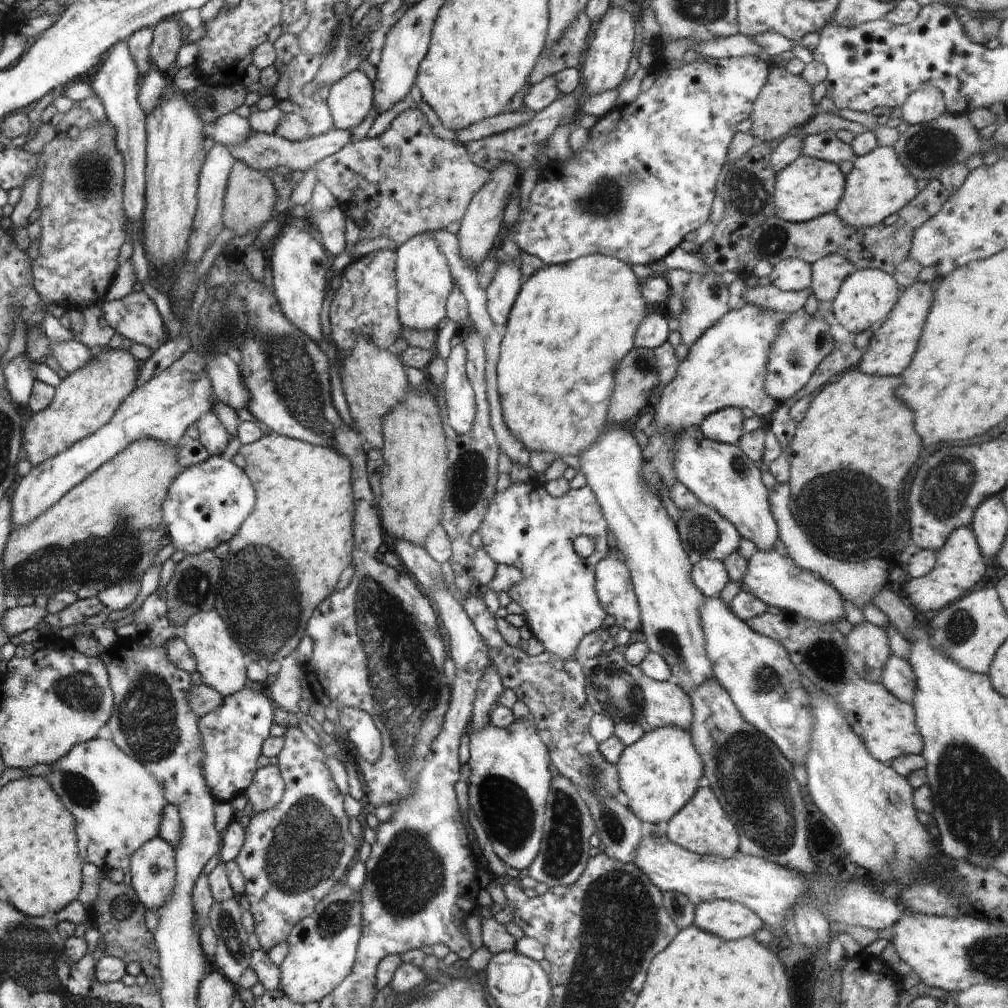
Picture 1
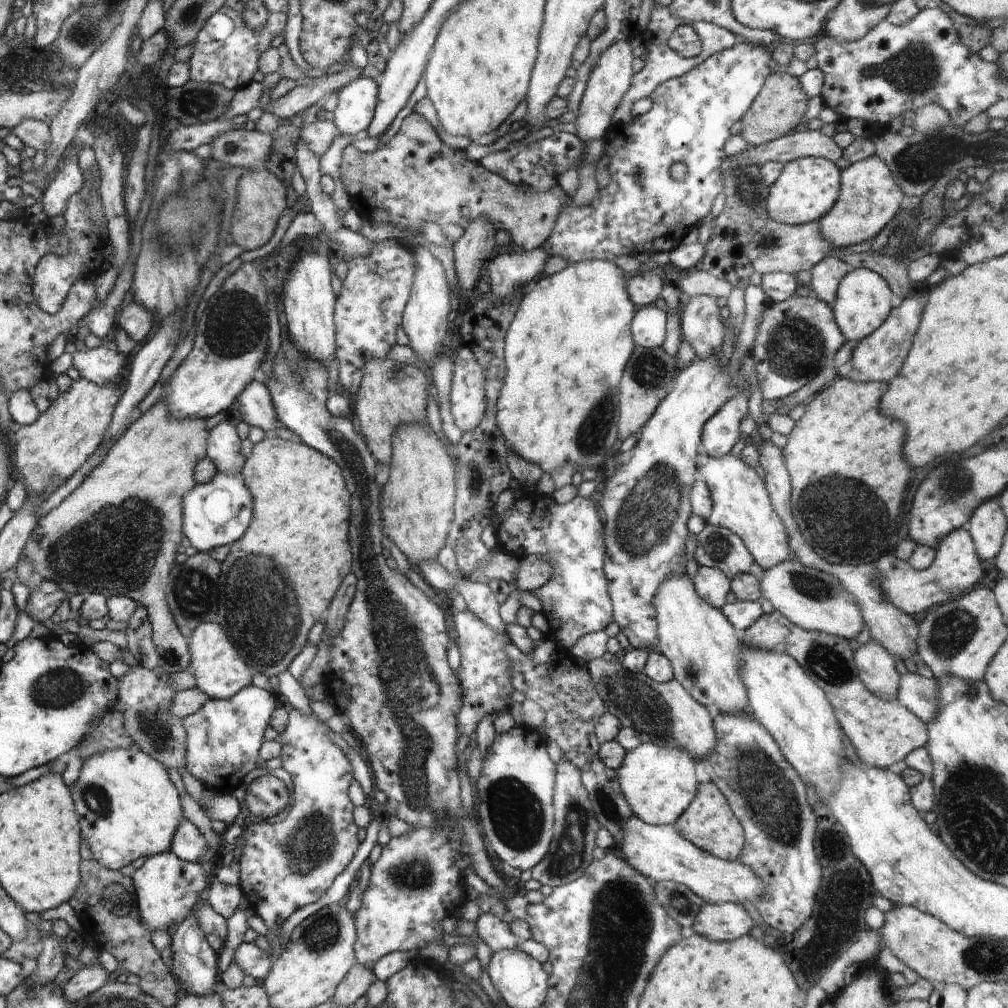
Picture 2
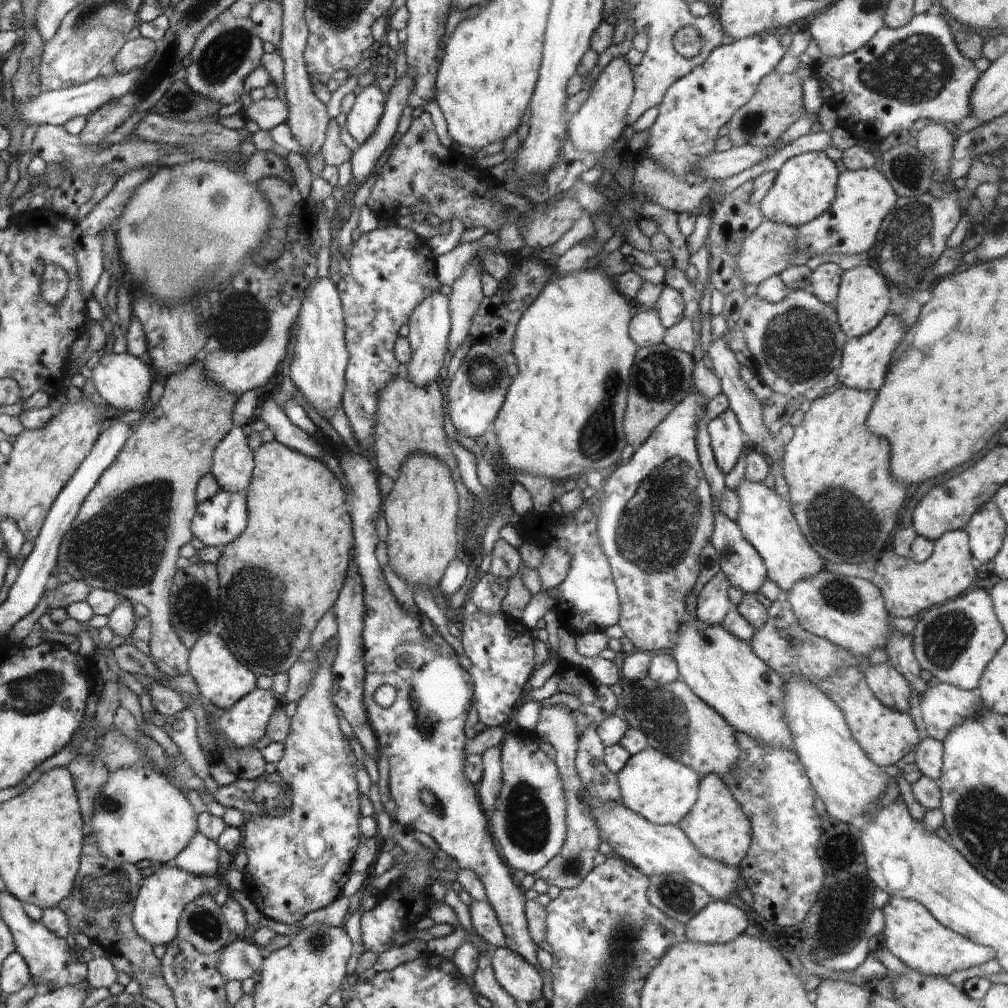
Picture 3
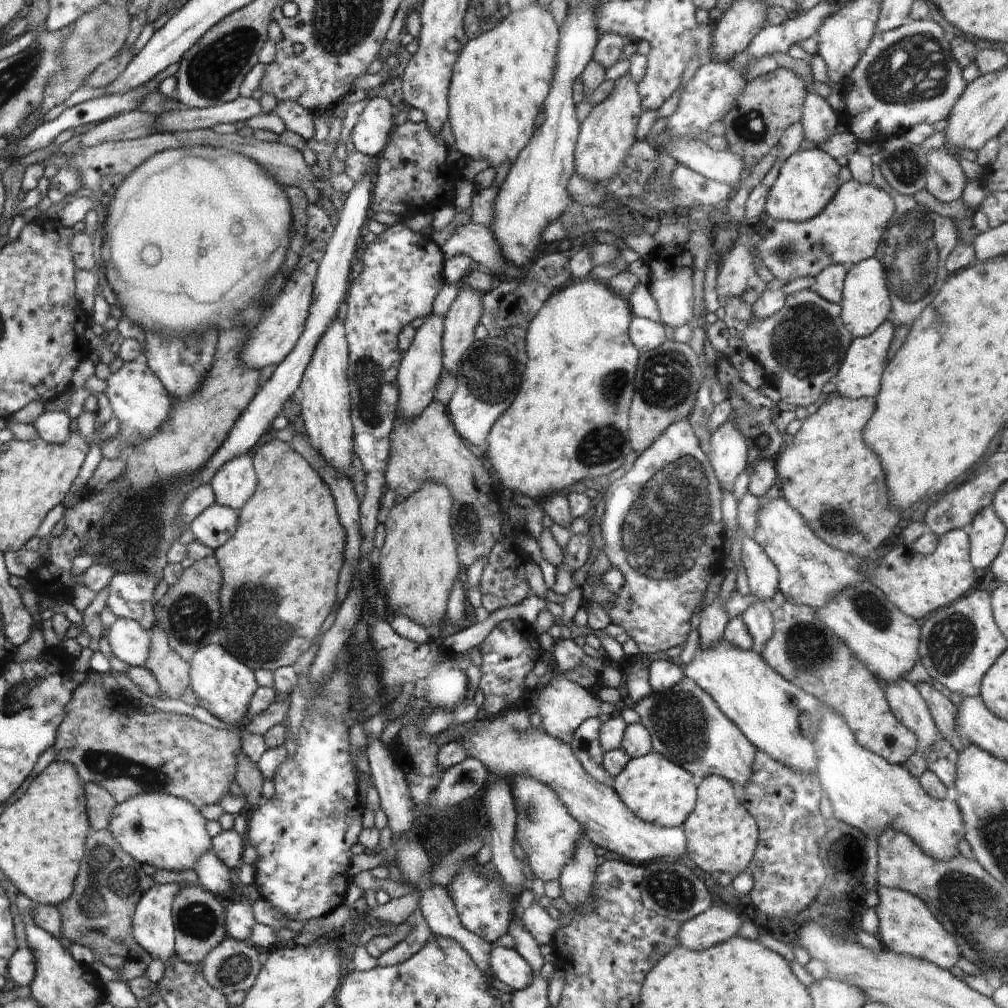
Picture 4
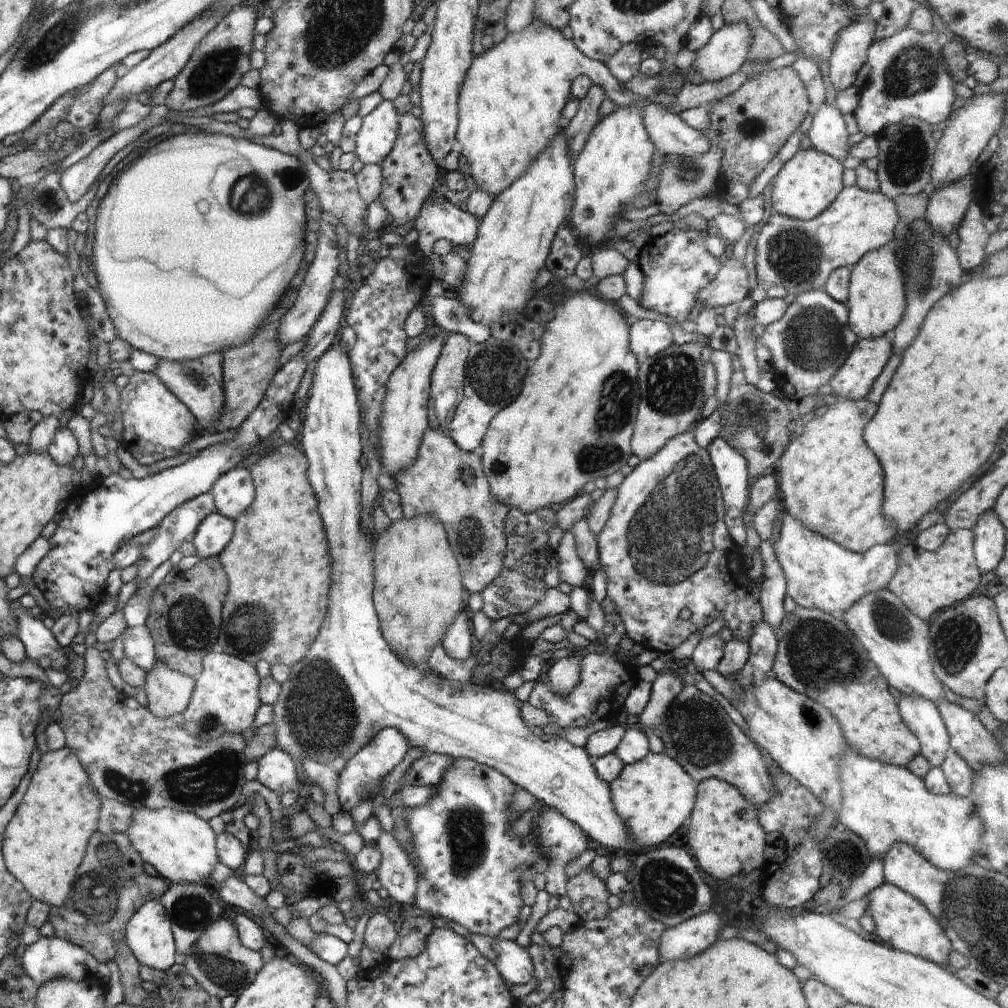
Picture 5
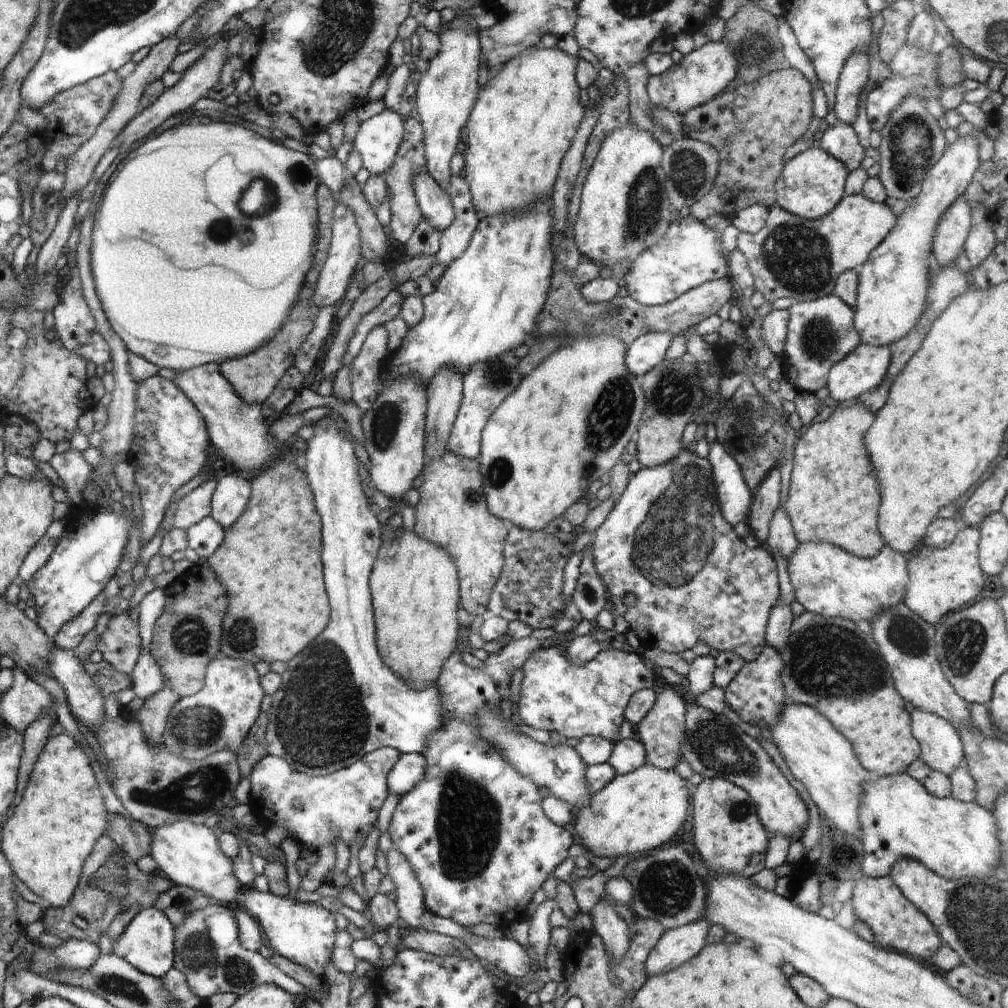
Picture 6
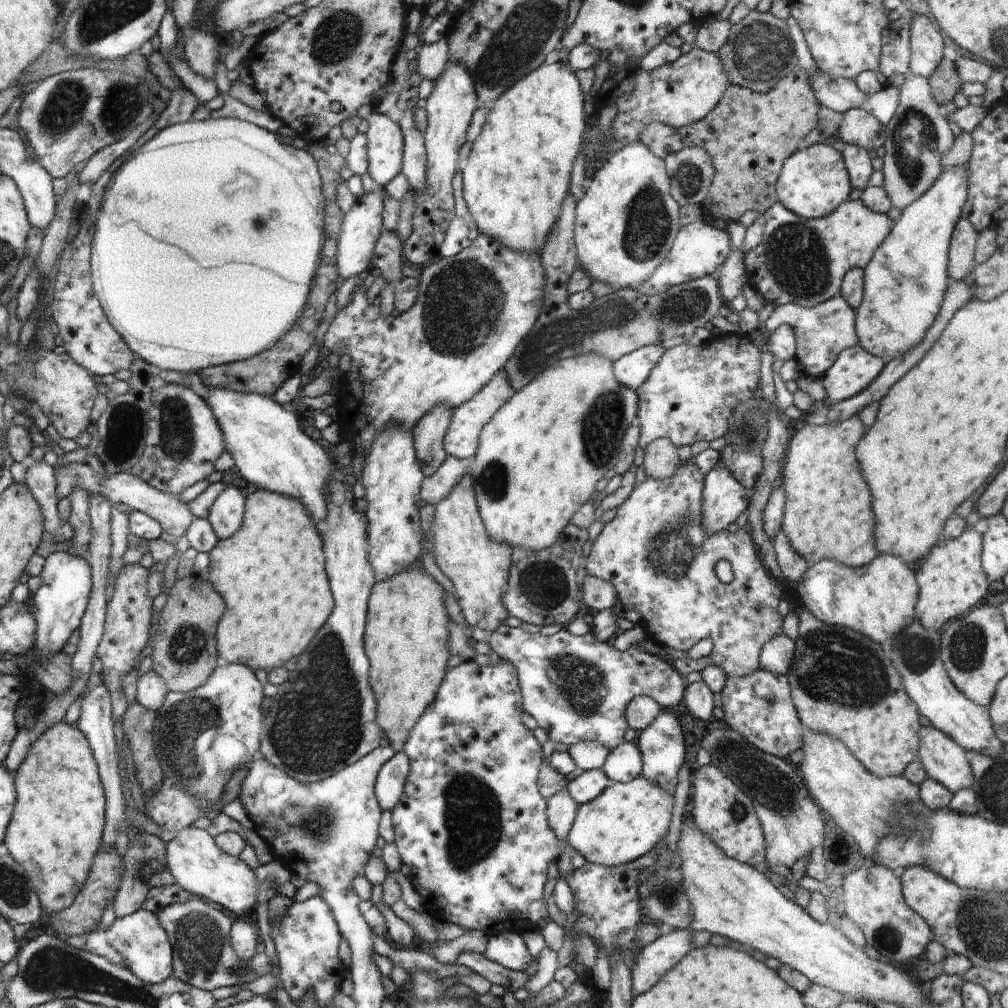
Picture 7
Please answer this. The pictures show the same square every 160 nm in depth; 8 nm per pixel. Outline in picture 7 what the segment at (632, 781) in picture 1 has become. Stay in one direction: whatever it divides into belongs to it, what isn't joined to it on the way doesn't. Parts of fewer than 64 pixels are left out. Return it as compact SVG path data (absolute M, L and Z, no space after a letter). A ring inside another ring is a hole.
M636 776L630 782L612 782L598 797L579 806L567 835L569 847L587 862L601 866L623 866L640 859L660 844L672 820L674 794Z

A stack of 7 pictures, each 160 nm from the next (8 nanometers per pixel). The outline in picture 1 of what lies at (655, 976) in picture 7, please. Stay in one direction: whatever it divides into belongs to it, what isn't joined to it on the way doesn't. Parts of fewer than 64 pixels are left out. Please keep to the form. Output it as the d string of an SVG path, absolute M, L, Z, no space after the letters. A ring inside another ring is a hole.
M712 900L695 906L693 926L723 940L753 937L763 925L750 908L730 900Z

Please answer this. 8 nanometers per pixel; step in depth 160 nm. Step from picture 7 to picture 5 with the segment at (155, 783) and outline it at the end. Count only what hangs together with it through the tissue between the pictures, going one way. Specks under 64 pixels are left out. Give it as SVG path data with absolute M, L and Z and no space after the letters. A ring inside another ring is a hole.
M158 661L152 670L149 670L144 690L147 694L147 707L158 716L165 719L169 716L182 714L192 700L193 688L196 686L194 678L170 668L164 661Z

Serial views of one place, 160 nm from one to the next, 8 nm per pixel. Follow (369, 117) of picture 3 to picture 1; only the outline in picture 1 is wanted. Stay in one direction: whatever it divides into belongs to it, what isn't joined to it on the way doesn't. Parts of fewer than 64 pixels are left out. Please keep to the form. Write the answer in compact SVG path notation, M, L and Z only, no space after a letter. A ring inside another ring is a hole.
M350 70L330 88L328 109L333 129L351 131L374 107L374 90L366 74Z

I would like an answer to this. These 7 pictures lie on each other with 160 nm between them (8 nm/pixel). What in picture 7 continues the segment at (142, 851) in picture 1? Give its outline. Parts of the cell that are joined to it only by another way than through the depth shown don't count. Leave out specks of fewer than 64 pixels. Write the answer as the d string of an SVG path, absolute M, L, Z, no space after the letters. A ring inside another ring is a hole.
M140 909L124 918L117 918L108 928L99 926L97 931L87 936L84 950L104 956L116 966L128 968L132 974L136 974L146 984L160 984L170 979L173 974L174 960L168 934L162 928L159 916L145 909Z

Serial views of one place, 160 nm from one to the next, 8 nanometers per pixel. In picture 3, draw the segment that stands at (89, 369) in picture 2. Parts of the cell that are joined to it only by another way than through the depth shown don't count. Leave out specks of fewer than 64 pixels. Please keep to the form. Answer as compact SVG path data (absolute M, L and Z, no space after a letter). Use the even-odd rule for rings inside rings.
M110 352L108 355L104 354L91 371L96 395L103 403L122 413L134 412L134 410L144 411L144 404L149 398L151 385L156 378L147 359L136 358L127 353L113 354Z

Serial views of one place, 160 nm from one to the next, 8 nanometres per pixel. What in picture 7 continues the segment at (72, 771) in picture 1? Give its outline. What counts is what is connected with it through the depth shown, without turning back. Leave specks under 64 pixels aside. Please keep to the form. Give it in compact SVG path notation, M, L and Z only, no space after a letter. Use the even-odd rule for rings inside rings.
M206 829L180 830L170 842L166 843L164 868L173 874L179 888L186 890L193 897L208 898L218 903L237 917L252 912L256 906L258 880L254 876L254 870L248 868L239 857L229 856L224 850L218 848L217 844L214 844L214 838Z

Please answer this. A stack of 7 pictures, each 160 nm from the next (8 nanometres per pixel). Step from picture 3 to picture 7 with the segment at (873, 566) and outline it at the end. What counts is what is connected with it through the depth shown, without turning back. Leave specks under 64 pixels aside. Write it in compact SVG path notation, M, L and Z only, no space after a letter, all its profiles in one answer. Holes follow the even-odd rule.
M965 529L958 538L941 539L924 558L915 572L919 587L915 610L926 630L941 632L947 623L965 616L985 601L990 581L984 573L981 555L982 535L974 529Z

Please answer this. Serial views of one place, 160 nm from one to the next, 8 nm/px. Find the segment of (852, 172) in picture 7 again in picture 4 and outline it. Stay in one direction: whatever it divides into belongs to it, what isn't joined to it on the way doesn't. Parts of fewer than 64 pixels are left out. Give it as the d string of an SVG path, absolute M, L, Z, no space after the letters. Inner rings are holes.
M808 91L802 106L801 123L805 138L814 143L814 147L824 146L828 138L834 136L839 119L827 100L814 91Z

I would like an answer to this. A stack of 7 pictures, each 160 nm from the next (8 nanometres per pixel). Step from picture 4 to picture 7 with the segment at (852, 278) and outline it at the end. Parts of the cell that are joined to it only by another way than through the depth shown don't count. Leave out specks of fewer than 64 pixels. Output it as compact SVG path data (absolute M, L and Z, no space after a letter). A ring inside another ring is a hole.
M968 166L946 168L918 200L902 210L888 237L863 269L862 303L855 311L859 346L884 360L904 356L922 342L948 288L948 248L954 226L967 200Z

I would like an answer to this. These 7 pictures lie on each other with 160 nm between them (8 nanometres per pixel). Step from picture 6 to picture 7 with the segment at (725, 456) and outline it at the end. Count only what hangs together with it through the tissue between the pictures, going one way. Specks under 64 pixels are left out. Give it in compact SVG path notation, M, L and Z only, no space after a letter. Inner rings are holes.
M721 461L717 463L705 475L702 528L710 534L727 532L728 526L748 509L752 494L742 487Z

